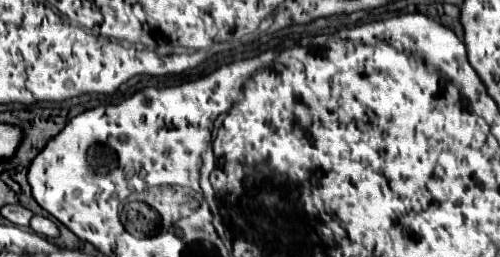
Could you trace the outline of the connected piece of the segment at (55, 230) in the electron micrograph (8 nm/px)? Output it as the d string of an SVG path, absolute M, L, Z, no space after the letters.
M35 215L31 219L31 229L39 235L45 235L45 237L59 237L59 227L51 219L41 217L41 215Z

